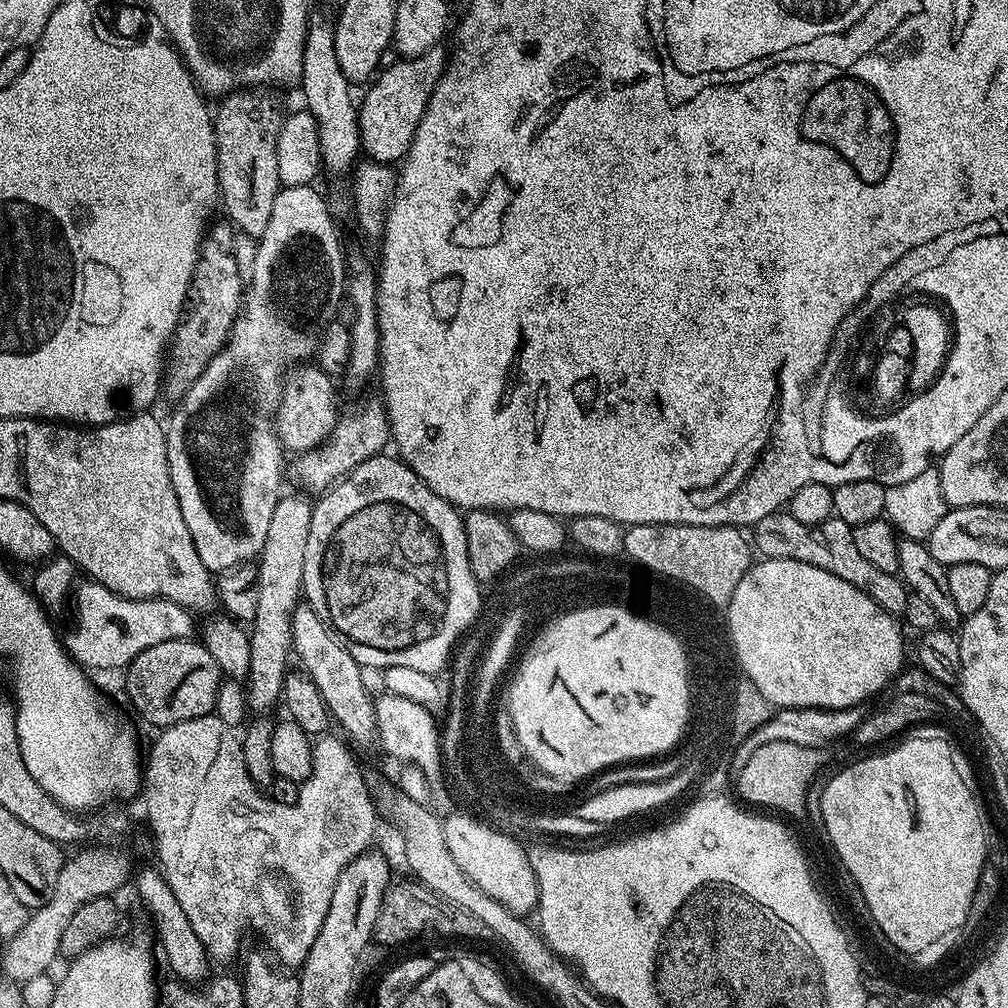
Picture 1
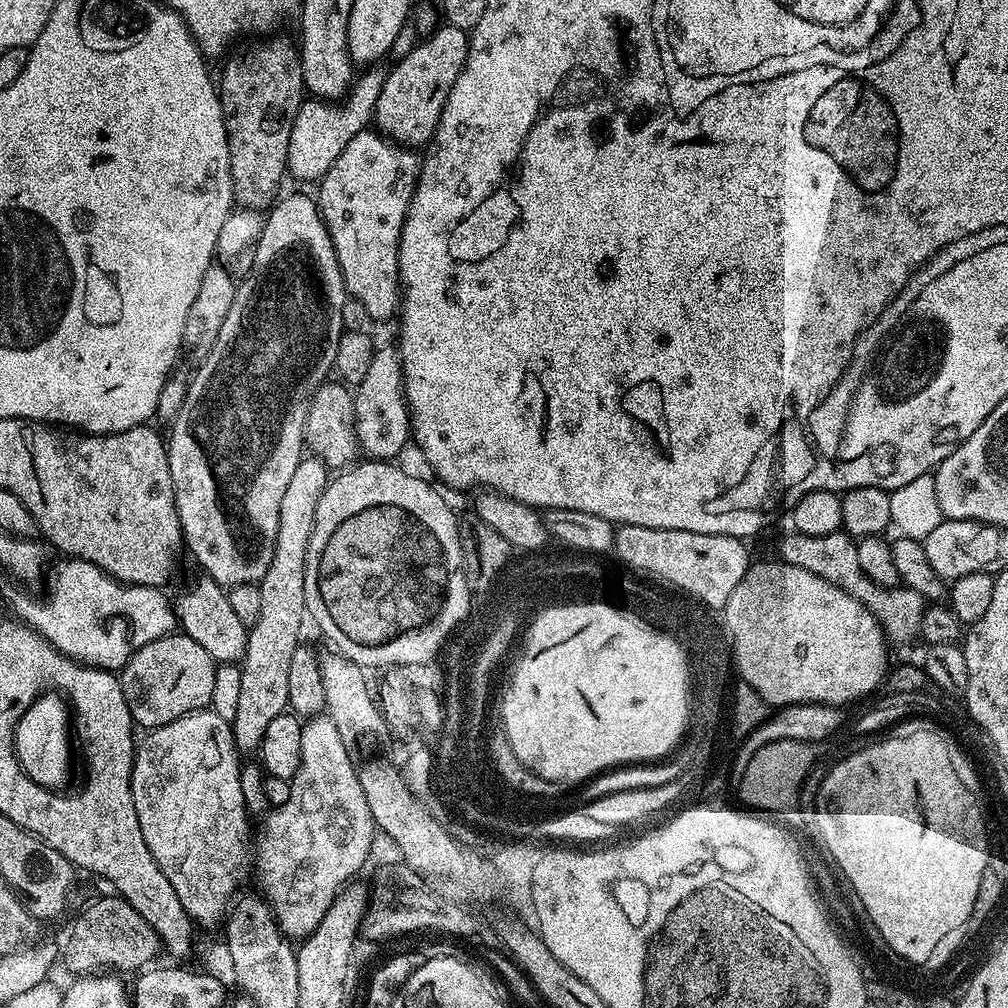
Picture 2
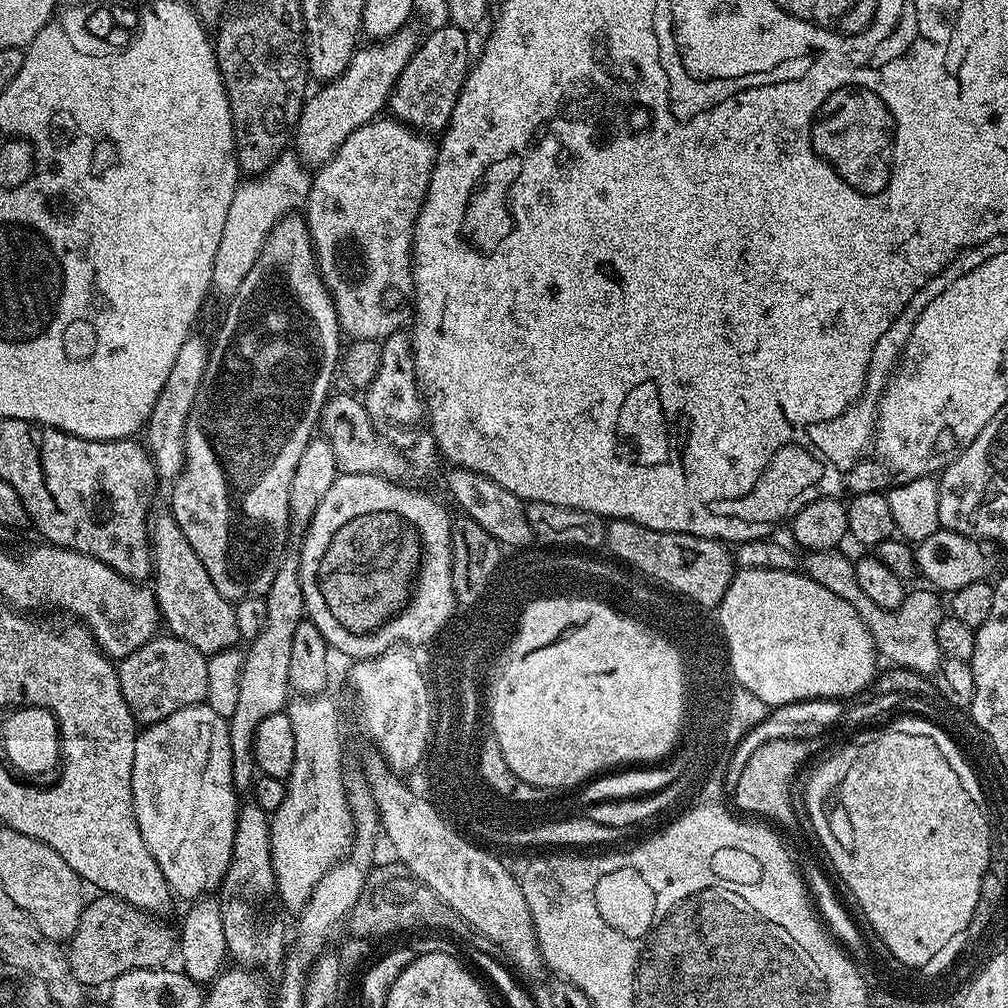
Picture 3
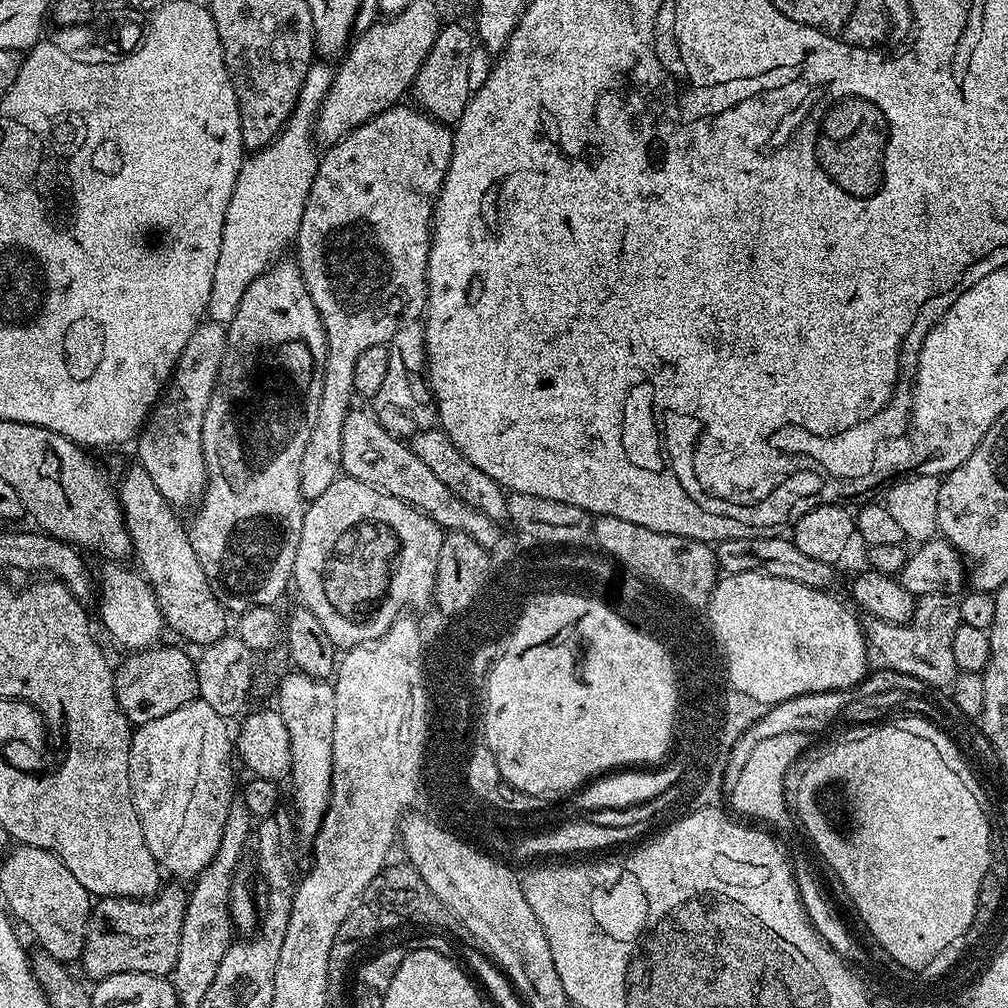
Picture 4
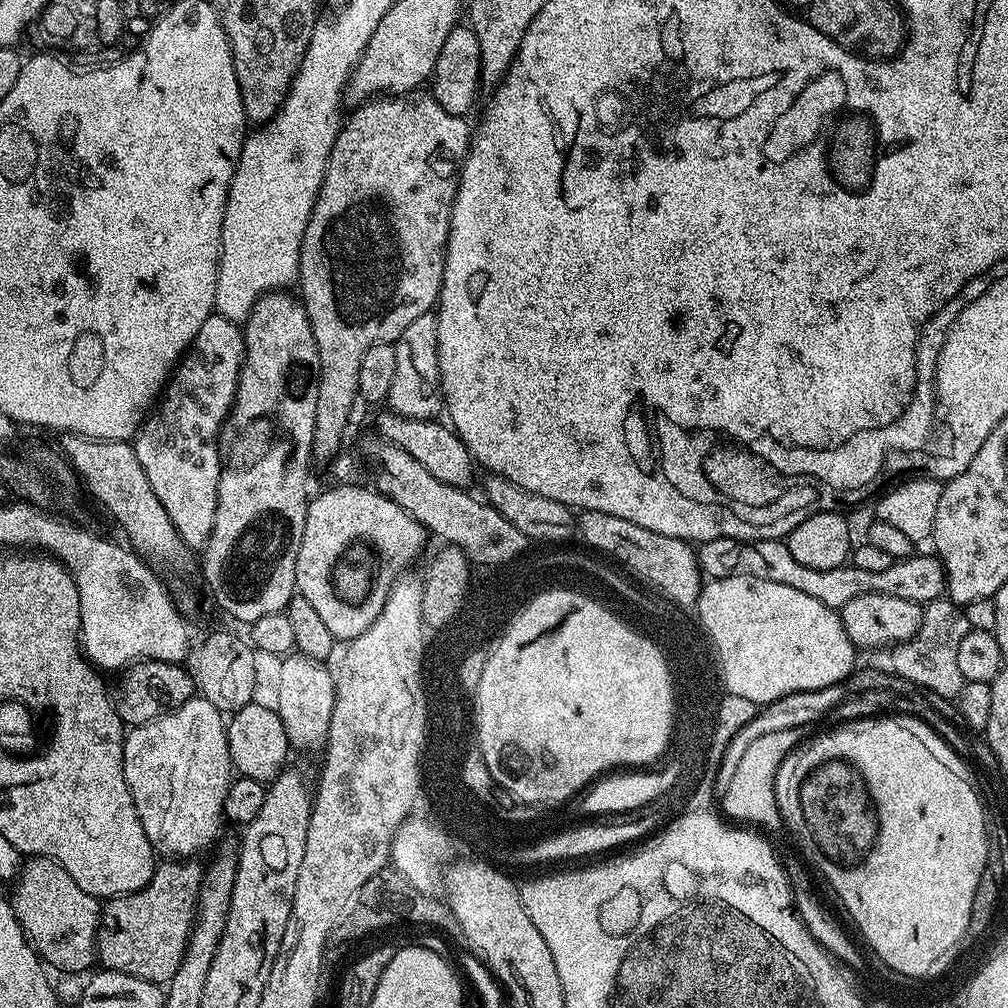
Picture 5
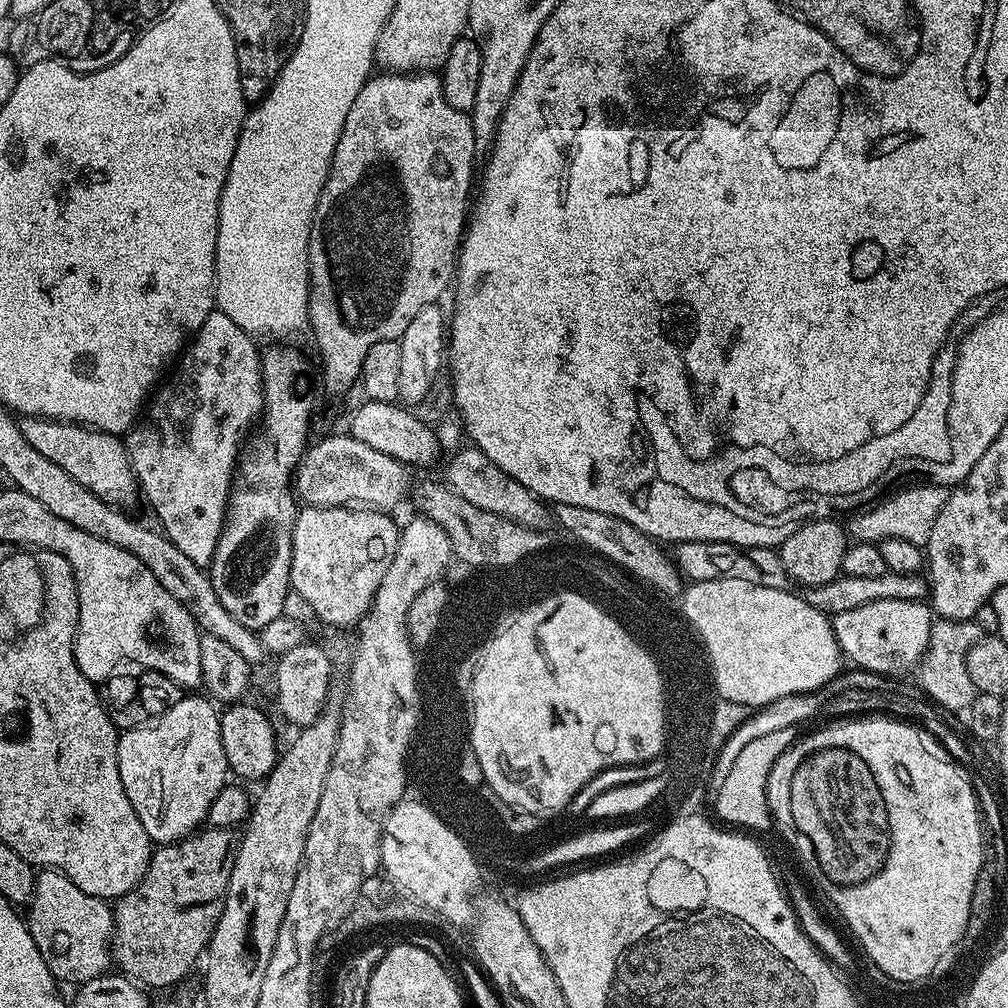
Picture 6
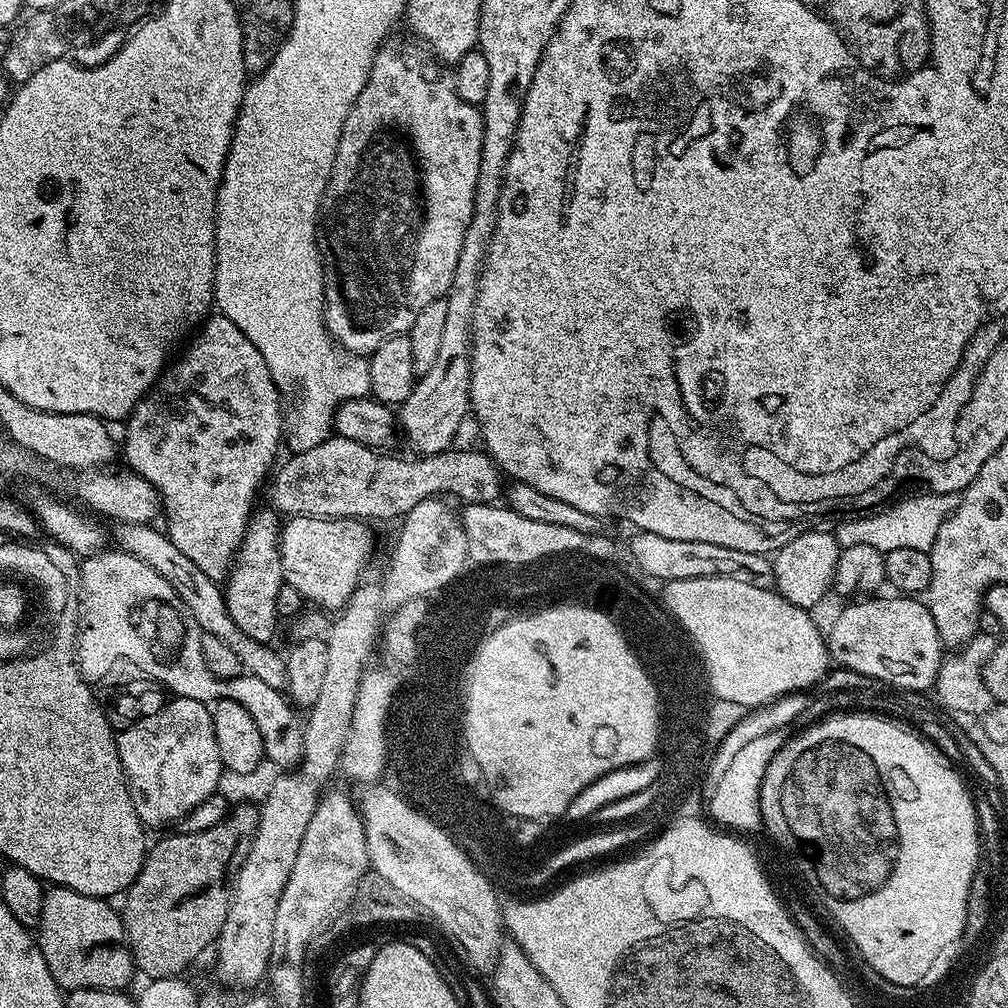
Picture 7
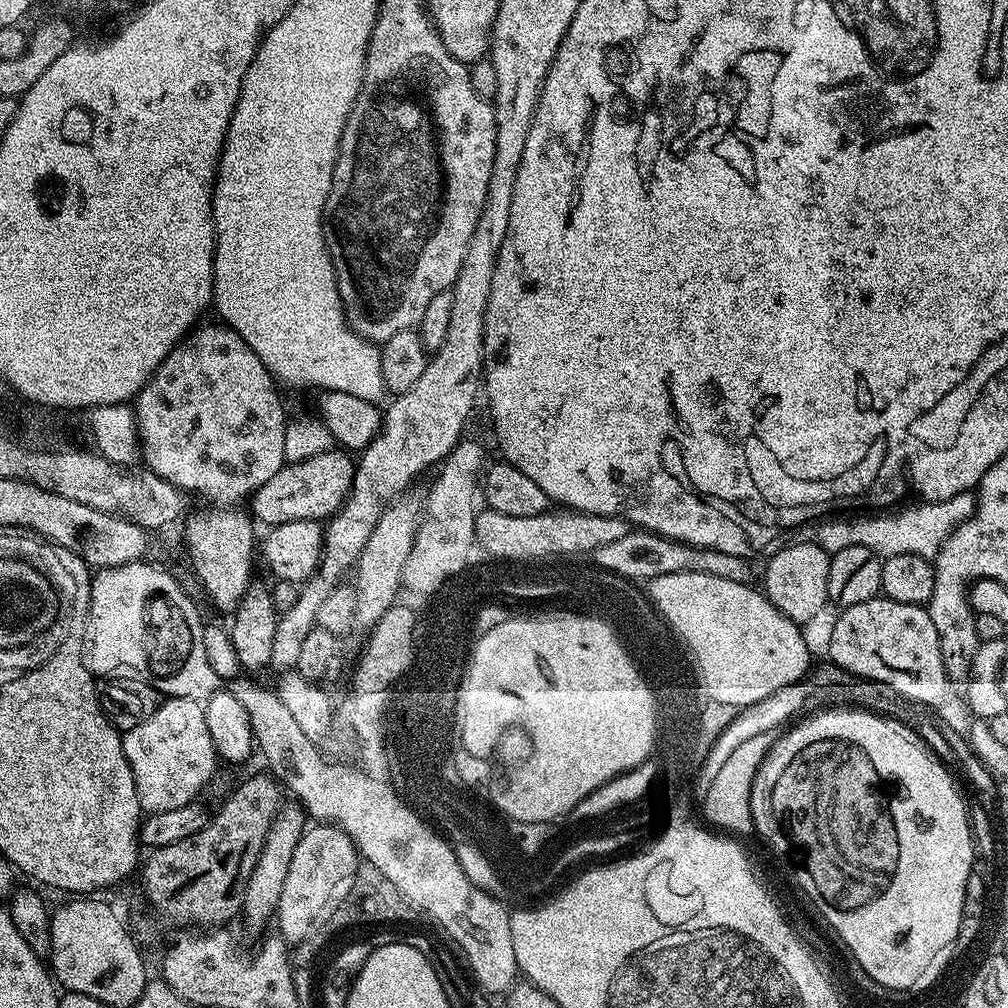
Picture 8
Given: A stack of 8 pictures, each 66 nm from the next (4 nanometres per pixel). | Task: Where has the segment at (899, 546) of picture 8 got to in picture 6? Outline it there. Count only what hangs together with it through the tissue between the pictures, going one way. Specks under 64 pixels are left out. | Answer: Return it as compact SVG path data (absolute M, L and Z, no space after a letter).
M920 482L915 486L917 488L901 487L887 498L881 499L875 506L853 515L846 524L849 537L861 544L879 545L880 541L886 538L902 538L905 542L927 545L930 530L934 530L934 518L938 518L942 506L946 506L948 501L949 489L927 482Z

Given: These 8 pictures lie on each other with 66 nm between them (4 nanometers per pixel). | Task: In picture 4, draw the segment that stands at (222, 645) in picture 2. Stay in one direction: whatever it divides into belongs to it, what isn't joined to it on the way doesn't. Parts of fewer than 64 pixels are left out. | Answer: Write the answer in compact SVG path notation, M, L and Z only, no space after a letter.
M133 466L121 478L120 484L118 480L118 495L124 524L132 539L134 560L137 560L135 563L142 569L144 579L156 595L165 625L195 646L221 640L229 631L229 617L214 590L210 590L202 562L198 562L198 554L194 554L185 521L176 517L179 516L177 509L168 504L166 498L162 498L150 474L146 474L146 470L139 466Z

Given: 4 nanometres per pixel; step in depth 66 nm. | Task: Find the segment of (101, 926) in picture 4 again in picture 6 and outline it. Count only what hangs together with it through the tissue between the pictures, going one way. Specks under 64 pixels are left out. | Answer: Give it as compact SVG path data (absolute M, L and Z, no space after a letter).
M206 828L181 840L177 840L172 844L159 845L151 856L150 866L147 868L146 874L142 878L142 882L134 888L134 890L119 897L114 904L114 933L113 933L113 961L126 976L133 981L150 988L166 988L178 983L184 979L192 966L195 964L198 956L203 955L210 938L216 931L217 920L221 916L221 910L224 904L225 891L229 884L229 874L231 872L231 857L234 852L234 836L229 829L222 828Z

